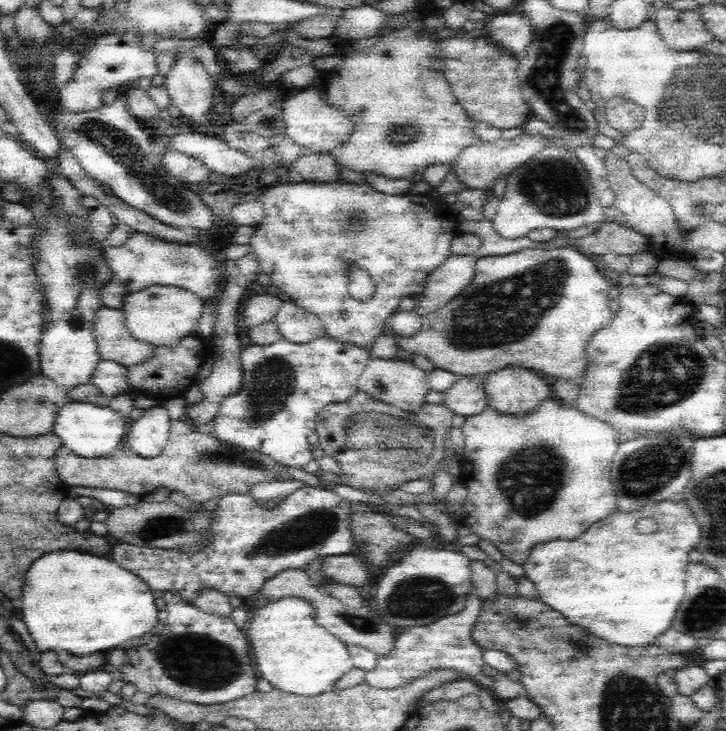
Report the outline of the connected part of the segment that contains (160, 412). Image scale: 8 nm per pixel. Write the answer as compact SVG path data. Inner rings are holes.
M162 406L144 409L127 432L125 444L142 458L154 458L163 454L169 439L171 420Z

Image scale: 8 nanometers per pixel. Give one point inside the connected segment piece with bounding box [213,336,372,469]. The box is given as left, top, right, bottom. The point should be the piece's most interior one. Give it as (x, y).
(285, 385)

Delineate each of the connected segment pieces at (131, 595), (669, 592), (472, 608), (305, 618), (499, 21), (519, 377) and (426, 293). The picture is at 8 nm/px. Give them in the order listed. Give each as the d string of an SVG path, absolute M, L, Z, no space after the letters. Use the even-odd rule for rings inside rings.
M62 550L62 552L50 552L50 554L43 554L37 561L34 561L29 569L26 571L26 576L23 582L23 590L22 590L22 620L24 620L24 624L28 626L28 632L32 634L32 638L34 638L34 642L36 642L38 652L44 651L56 651L56 648L60 648L60 650L67 650L70 654L76 654L76 656L88 656L88 654L100 654L100 652L110 652L110 648L118 648L122 642L128 642L128 640L134 640L134 638L140 638L140 636L144 636L147 632L150 632L152 628L154 628L157 618L158 618L158 609L155 606L155 598L154 594L152 594L150 587L137 575L130 570L126 570L122 568L117 562L114 562L112 558L109 556L99 556L99 555L91 555L82 553L81 551L73 551L73 550Z
M662 500L631 511L617 508L611 513L576 540L550 540L534 545L523 564L525 577L536 586L541 602L564 614L570 622L586 628L590 634L618 646L652 646L655 645L654 636L662 636L662 632L670 630L676 611L685 598L687 556L700 542L701 527L684 501ZM643 518L656 521L656 532L640 534L636 525Z
M472 584L472 592L468 594L466 604L460 612L446 615L426 626L413 626L397 633L391 655L389 657L378 655L375 669L365 674L364 682L372 688L388 690L414 682L432 670L455 670L471 676L480 674L486 667L483 661L484 650L478 647L471 637L471 628L477 621L480 611L481 599Z
M289 597L277 602L270 601L263 608L255 608L251 612L244 631L251 648L254 667L258 677L267 680L274 689L300 696L322 694L334 689L334 684L354 668L346 644L315 621L314 610L316 609L312 603Z
M498 15L486 23L487 34L506 53L521 57L534 40L532 25L526 16Z
M510 365L488 373L483 381L487 404L502 413L529 413L538 403L552 396L551 381L534 369Z
M470 254L450 255L426 278L422 292L413 296L416 300L414 312L422 318L456 298L472 282L477 260Z

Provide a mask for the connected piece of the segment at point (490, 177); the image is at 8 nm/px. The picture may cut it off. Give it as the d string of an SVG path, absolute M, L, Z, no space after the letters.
M522 133L513 139L500 138L493 143L478 139L456 157L452 164L453 172L460 182L464 182L471 189L482 189L489 192L498 176L504 175L507 178L513 170L530 162L545 147L545 143L546 140L540 135L526 133Z

